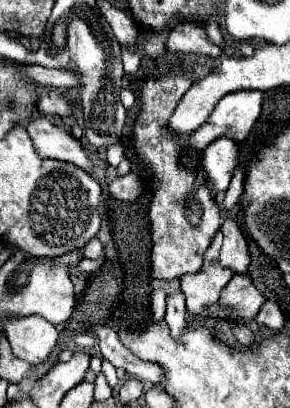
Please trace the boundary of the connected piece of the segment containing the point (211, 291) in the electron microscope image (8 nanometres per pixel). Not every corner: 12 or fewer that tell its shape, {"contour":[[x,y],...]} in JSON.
{"contour":[[216,233],[196,276],[180,278],[186,310],[200,314],[216,304],[234,276],[222,268],[218,252],[223,234]]}

